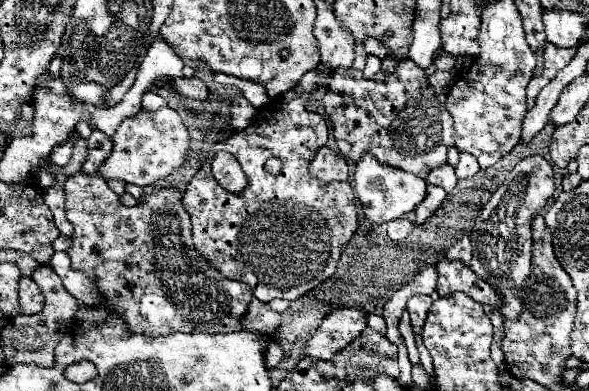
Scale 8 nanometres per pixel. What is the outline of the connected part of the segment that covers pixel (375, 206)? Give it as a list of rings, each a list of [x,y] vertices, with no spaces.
[[[366,153],[366,157],[356,161],[354,191],[356,191],[358,203],[362,205],[362,211],[364,211],[364,231],[372,233],[374,225],[388,223],[388,221],[408,215],[424,199],[426,181],[412,173],[406,173],[402,169],[394,169],[390,165],[374,161],[374,157],[370,153]]]

